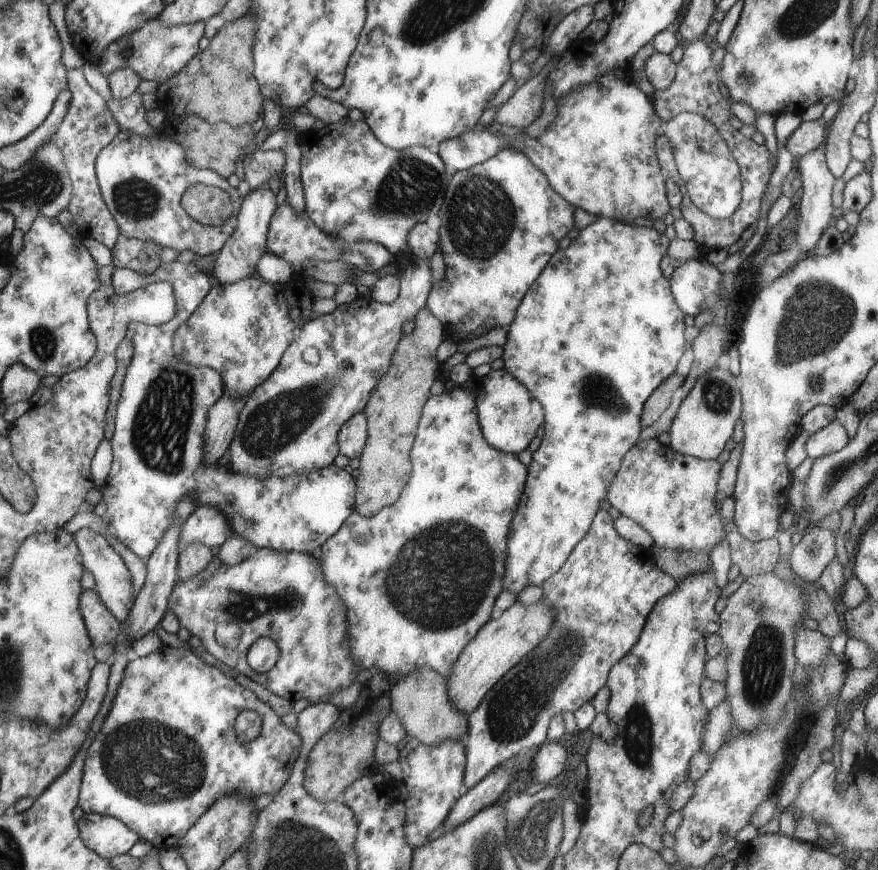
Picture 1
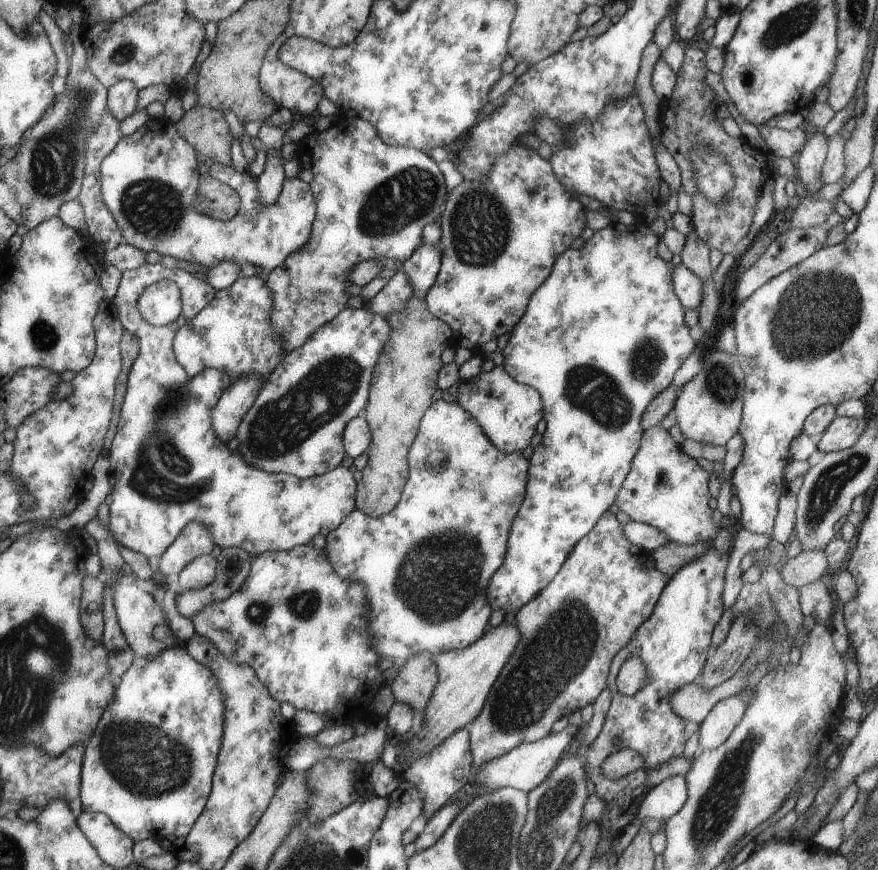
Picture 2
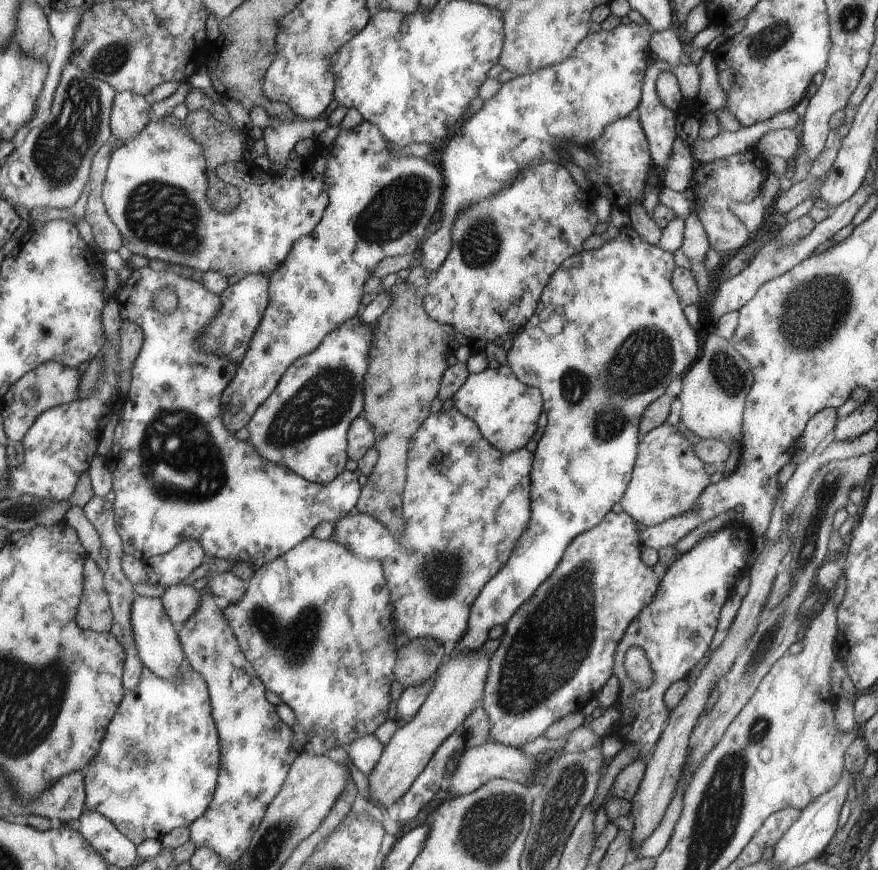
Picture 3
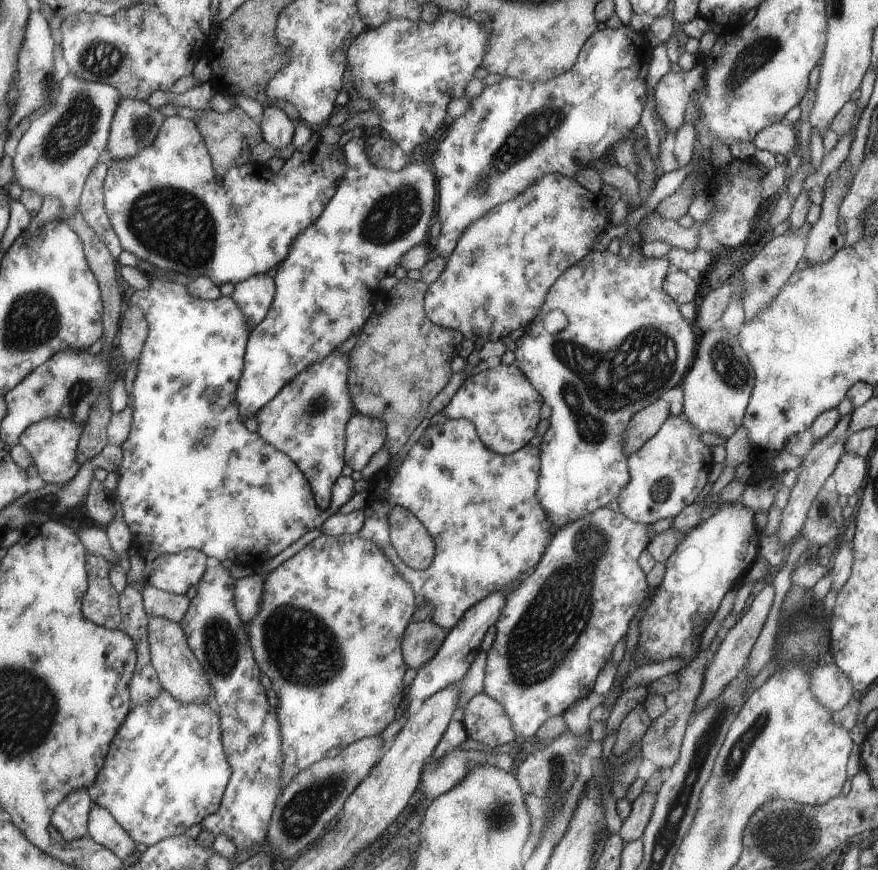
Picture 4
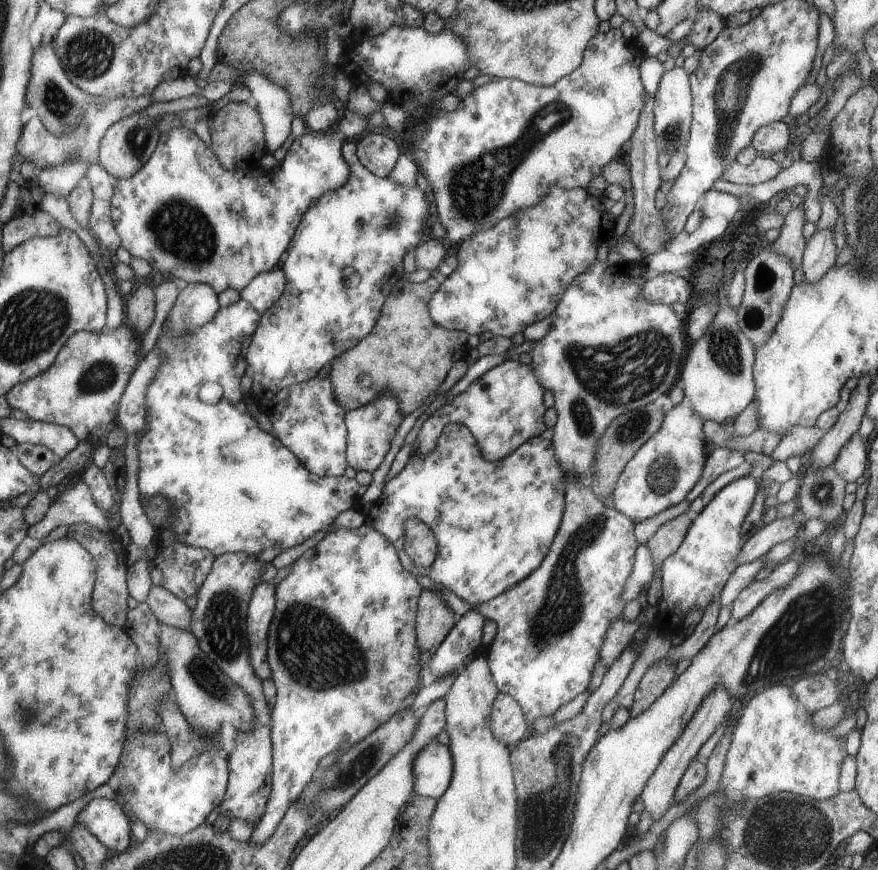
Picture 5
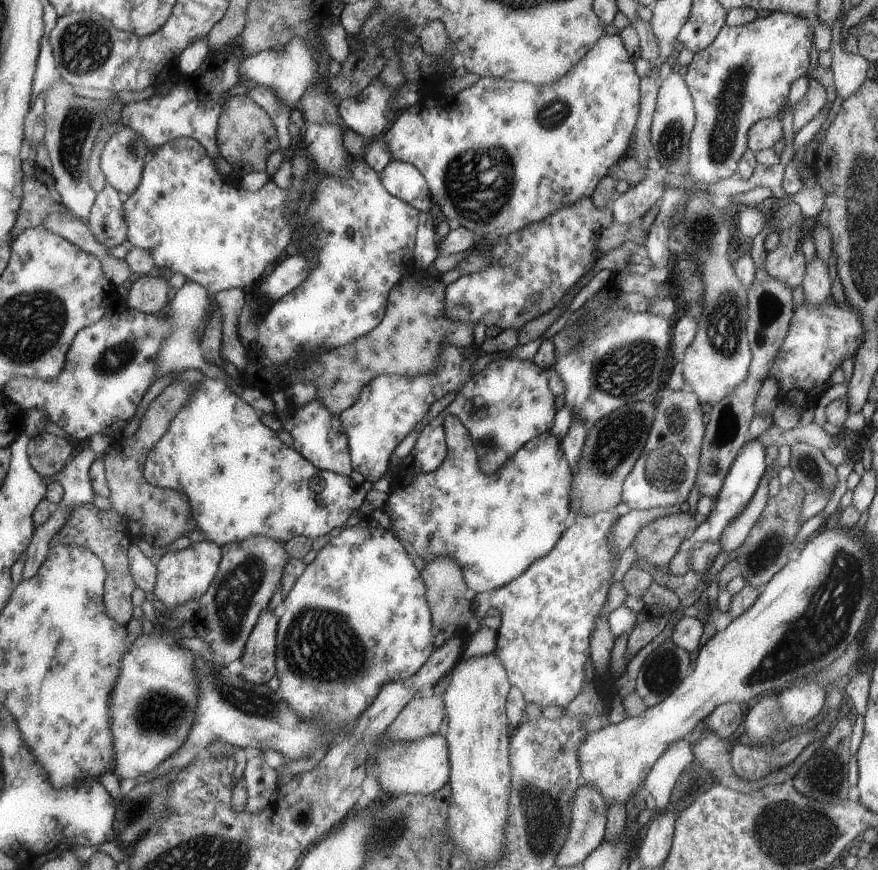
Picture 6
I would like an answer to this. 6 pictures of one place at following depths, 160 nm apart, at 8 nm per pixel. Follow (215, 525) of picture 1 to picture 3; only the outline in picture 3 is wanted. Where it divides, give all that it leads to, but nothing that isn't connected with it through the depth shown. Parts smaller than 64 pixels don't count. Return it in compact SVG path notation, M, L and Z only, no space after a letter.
M186 539L181 541L177 547L174 547L169 553L163 555L154 555L150 558L142 560L147 572L147 582L150 584L158 584L160 588L173 587L174 585L186 585L186 580L190 578L190 574L208 558L202 544L194 539Z

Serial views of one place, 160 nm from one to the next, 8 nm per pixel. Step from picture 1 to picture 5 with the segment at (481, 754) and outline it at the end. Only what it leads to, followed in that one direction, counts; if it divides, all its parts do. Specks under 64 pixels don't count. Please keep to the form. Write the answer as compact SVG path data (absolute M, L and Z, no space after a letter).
M565 475L565 514L561 528L544 562L520 583L472 608L455 592L436 584L433 578L416 576L423 590L440 591L458 616L463 616L466 610L476 610L487 620L496 622L497 633L492 644L486 648L485 655L497 687L501 692L510 693L520 703L529 725L532 726L534 720L541 716L552 716L561 706L588 688L596 660L601 656L605 636L624 612L626 601L622 600L622 591L633 571L634 555L639 545L634 537L635 524L625 513L606 507L594 494L590 479L580 475Z

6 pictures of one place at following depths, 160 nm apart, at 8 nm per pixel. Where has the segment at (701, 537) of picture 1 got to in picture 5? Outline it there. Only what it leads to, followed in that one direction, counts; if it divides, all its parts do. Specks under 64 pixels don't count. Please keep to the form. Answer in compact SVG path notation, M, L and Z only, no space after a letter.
M688 397L665 412L660 430L626 464L616 483L614 506L635 522L656 516L676 506L696 486L703 475L706 438L703 418L691 407Z

